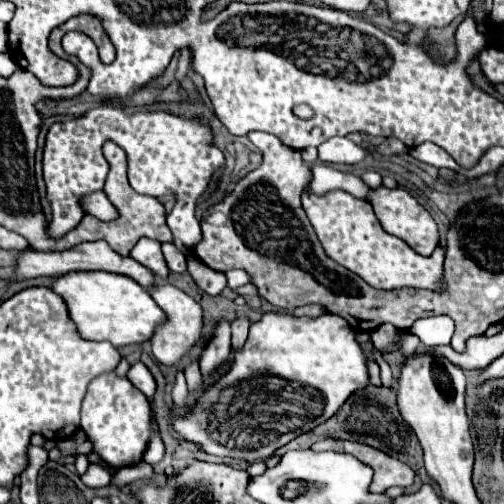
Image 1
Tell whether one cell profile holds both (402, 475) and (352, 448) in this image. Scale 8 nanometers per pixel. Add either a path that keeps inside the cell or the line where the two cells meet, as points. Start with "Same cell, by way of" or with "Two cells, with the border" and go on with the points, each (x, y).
Same cell, by way of (377, 457)

